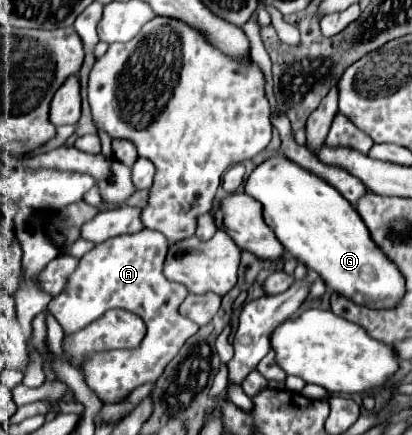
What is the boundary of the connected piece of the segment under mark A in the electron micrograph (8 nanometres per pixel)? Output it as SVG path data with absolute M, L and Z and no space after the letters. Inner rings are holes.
M151 229L107 239L107 243L95 245L79 259L79 267L71 273L71 279L67 279L67 287L49 303L49 311L59 321L65 337L81 331L85 325L115 307L137 313L145 321L146 335L137 349L91 353L79 367L87 387L97 395L103 395L105 403L119 403L133 389L145 383L153 385L167 363L171 363L171 359L179 353L183 343L199 331L191 319L179 315L179 303L183 303L189 293L187 287L169 281L163 275L167 249L169 243L165 235Z

